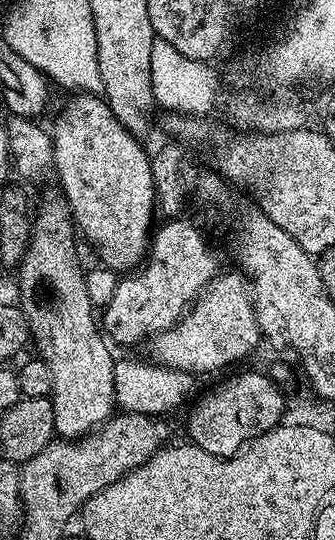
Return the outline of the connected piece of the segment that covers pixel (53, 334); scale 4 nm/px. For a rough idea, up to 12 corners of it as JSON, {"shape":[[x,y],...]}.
{"shape":[[69,204],[38,206],[19,306],[51,369],[53,430],[115,411],[115,355]]}

